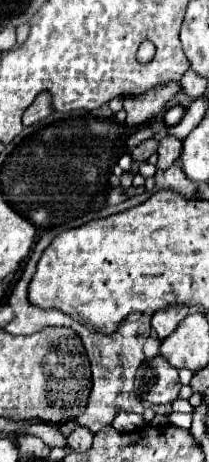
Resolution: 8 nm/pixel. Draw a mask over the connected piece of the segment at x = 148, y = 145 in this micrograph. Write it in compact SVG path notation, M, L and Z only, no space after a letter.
M146 139L136 149L132 149L130 153L132 153L134 159L148 159L152 153L156 153L156 149L158 149L158 141L156 139Z

